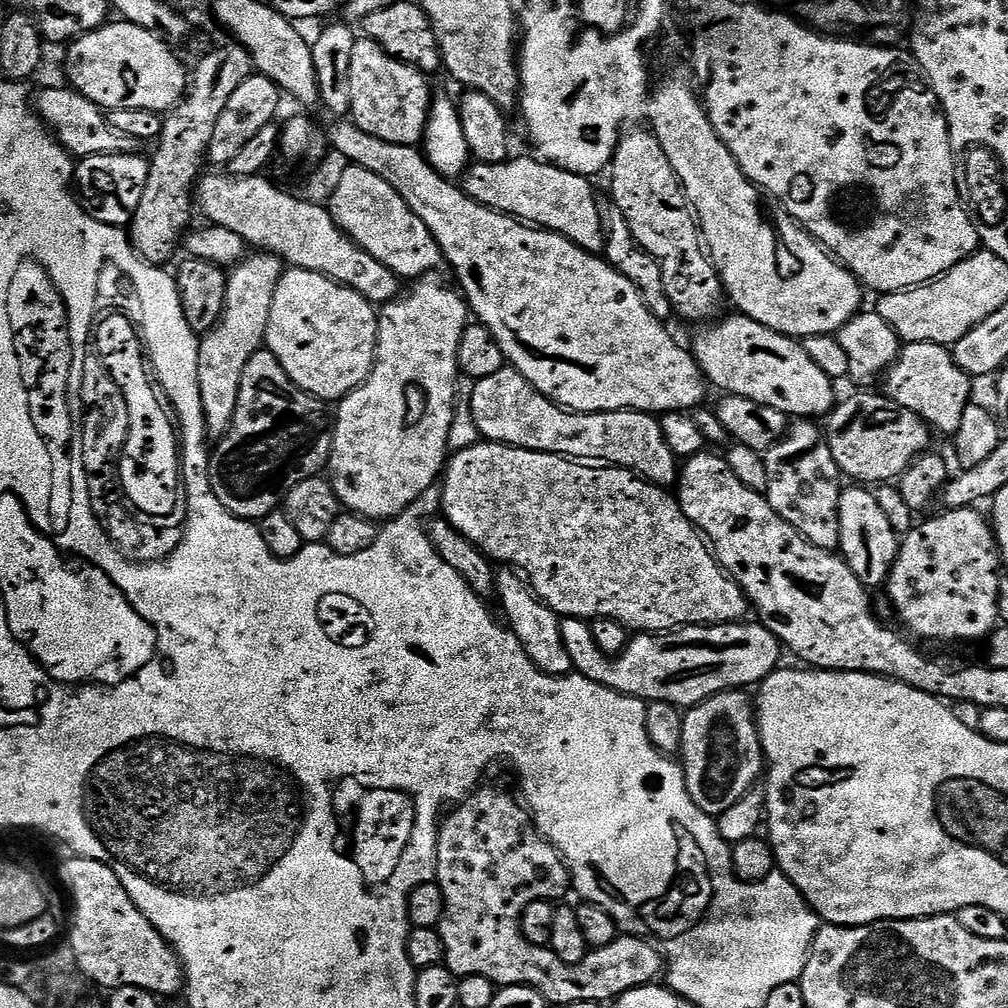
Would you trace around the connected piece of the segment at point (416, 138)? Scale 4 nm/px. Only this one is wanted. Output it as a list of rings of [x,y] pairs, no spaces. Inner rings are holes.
[[[357,39],[350,54],[351,119],[366,134],[395,144],[419,145],[428,125],[428,109],[432,107],[433,89],[428,89],[429,77],[417,65],[394,58],[378,42]]]

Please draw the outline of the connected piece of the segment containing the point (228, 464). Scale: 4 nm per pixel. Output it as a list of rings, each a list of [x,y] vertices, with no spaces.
[[[267,350],[256,352],[254,358],[250,358],[250,362],[246,362],[246,370],[242,370],[242,386],[238,386],[238,406],[234,410],[234,422],[230,426],[228,433],[215,445],[208,462],[208,477],[212,483],[212,493],[216,495],[218,502],[222,502],[222,506],[226,506],[226,510],[230,510],[234,515],[253,522],[258,522],[266,514],[277,511],[288,491],[294,486],[298,486],[298,482],[302,482],[307,476],[313,475],[314,470],[319,469],[316,468],[319,464],[321,467],[322,453],[331,449],[334,420],[330,415],[330,408],[329,412],[328,408],[329,405],[325,401],[318,399],[317,396],[312,396],[306,390],[302,390],[288,377],[286,370],[282,370],[282,366],[273,352]]]

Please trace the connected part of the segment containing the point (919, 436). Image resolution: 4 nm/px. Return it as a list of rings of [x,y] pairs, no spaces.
[[[856,390],[849,400],[841,399],[826,420],[826,439],[834,462],[847,479],[852,479],[849,481],[864,486],[899,481],[912,461],[929,451],[928,443],[934,437],[933,429],[918,414],[898,406],[886,394],[872,391],[876,390]]]

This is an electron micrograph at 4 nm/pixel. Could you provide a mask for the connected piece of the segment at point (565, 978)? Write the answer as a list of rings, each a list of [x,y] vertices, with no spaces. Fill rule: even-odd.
[[[480,786],[471,794],[464,797],[459,804],[455,805],[443,817],[440,824],[440,833],[436,835],[436,879],[435,883],[440,885],[442,890],[442,898],[444,899],[444,913],[440,919],[439,934],[444,943],[444,964],[455,976],[481,976],[482,978],[490,978],[490,982],[497,986],[514,986],[515,984],[525,984],[534,990],[538,990],[544,995],[545,1001],[549,1005],[552,1004],[572,1004],[578,1006],[582,1002],[590,1002],[594,1006],[600,1006],[600,1003],[611,1002],[616,997],[626,994],[635,988],[642,988],[645,984],[651,984],[657,979],[656,975],[661,975],[662,969],[665,967],[664,958],[661,949],[655,943],[649,942],[647,939],[639,936],[630,936],[627,934],[617,935],[614,942],[610,942],[608,948],[597,948],[589,951],[586,958],[582,958],[582,962],[571,964],[570,962],[562,962],[562,958],[558,958],[558,954],[554,954],[552,949],[543,944],[532,944],[525,936],[520,935],[520,915],[522,910],[526,910],[526,906],[530,906],[530,902],[535,900],[551,900],[559,901],[558,898],[564,891],[569,891],[570,877],[568,874],[568,866],[564,863],[563,856],[557,852],[556,847],[536,829],[536,824],[532,821],[532,814],[527,807],[519,799],[516,800],[508,792],[503,792],[500,788],[484,788]]]

